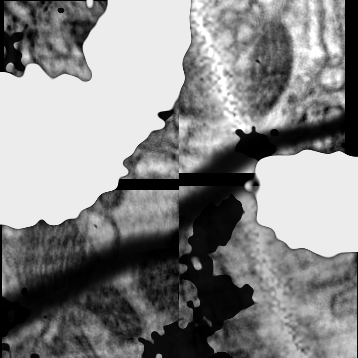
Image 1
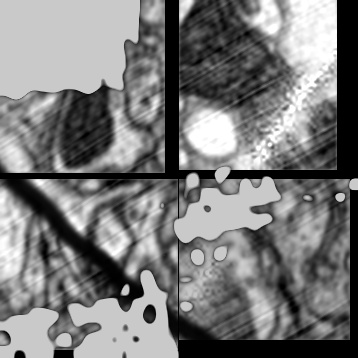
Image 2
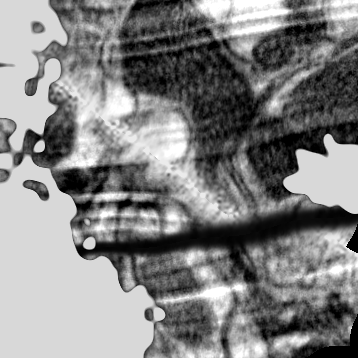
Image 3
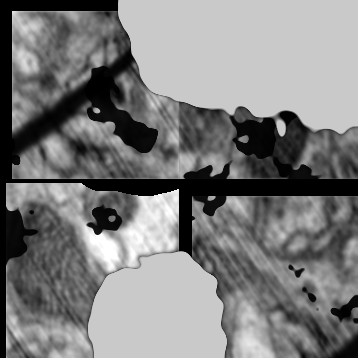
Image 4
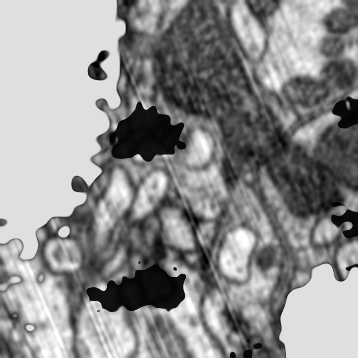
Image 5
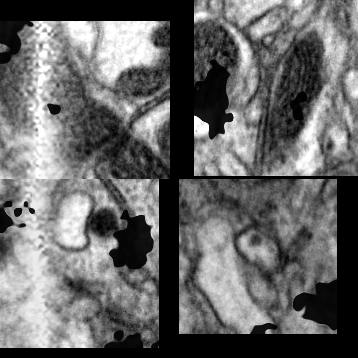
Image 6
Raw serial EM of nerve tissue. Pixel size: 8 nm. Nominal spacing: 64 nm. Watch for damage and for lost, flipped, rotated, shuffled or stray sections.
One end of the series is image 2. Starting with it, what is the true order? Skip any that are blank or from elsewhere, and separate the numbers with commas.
2, 3, 5, 6, 4, 1

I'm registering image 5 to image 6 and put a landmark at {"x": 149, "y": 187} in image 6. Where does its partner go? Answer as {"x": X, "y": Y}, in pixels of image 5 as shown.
{"x": 315, "y": 228}

